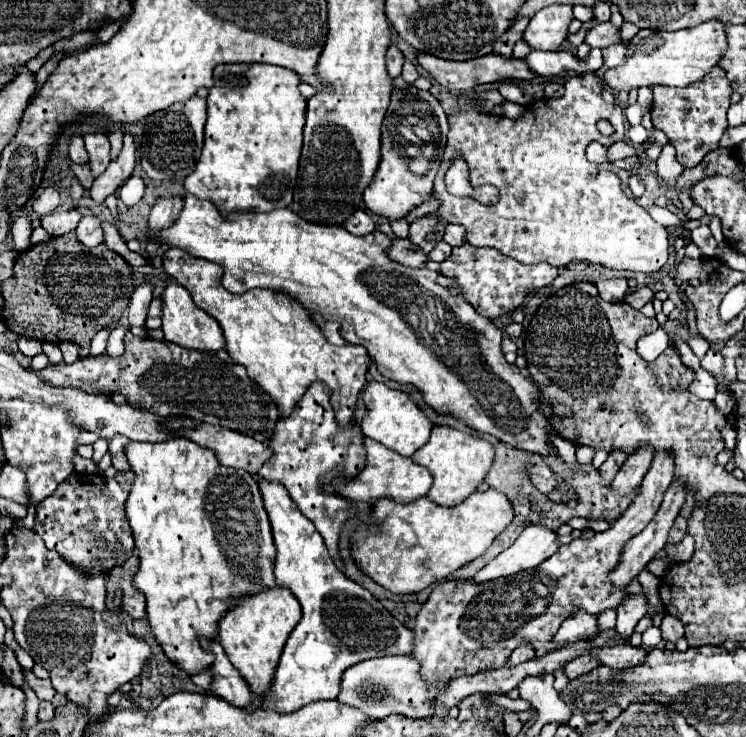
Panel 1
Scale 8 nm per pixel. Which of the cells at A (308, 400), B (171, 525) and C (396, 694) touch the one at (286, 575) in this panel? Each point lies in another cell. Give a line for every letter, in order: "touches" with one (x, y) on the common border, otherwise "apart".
A: touches (307, 517)
B: touches (271, 530)
C: touches (365, 660)

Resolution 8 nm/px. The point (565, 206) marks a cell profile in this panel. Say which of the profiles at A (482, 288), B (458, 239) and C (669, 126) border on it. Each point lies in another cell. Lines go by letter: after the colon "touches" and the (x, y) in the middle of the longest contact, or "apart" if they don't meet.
A: touches (512, 257)
B: touches (462, 226)
C: apart

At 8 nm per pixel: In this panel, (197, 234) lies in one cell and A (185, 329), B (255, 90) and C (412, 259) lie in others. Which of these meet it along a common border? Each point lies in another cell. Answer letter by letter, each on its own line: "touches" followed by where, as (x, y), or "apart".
A: apart
B: touches (234, 211)
C: touches (399, 262)

